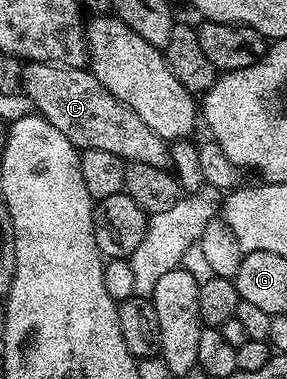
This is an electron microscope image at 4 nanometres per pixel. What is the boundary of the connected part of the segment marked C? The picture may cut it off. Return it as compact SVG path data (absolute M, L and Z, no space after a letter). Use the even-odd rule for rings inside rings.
M29 62L24 69L24 90L35 113L41 114L70 144L83 152L88 149L112 152L126 163L141 162L167 167L170 146L159 138L122 100L118 100L94 77L91 69L70 68L55 62Z

